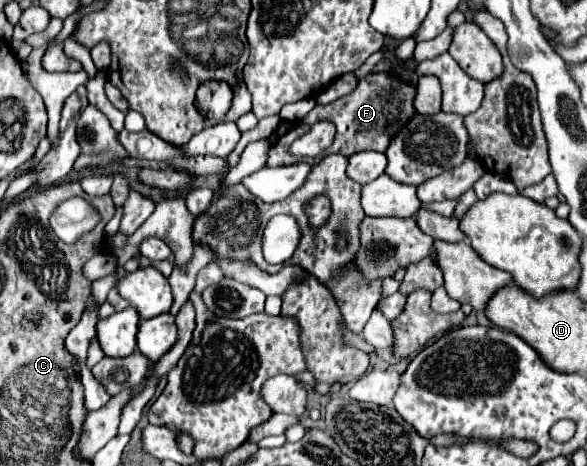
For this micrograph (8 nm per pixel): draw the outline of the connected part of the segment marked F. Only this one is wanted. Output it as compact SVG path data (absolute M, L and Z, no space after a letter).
M377 73L377 75L367 75L365 79L359 81L359 85L355 87L353 93L349 95L343 95L339 97L337 101L331 101L327 105L317 105L305 119L297 121L293 125L293 129L289 129L285 135L281 135L277 139L277 143L269 149L267 153L267 167L279 167L279 165L293 165L293 163L299 163L299 161L307 161L311 165L319 163L323 157L317 155L315 159L313 157L295 157L295 155L289 155L289 145L307 133L307 127L311 127L311 123L317 123L319 119L327 119L331 123L335 123L337 127L337 135L333 139L333 145L323 151L325 155L333 155L333 153L341 153L345 157L353 155L353 153L359 153L359 151L367 151L367 149L373 149L373 151L385 151L389 141L395 137L395 133L405 127L409 123L409 119L415 115L415 107L413 107L413 97L415 97L415 87L405 83L405 81L399 81L395 77L391 77L389 73Z

